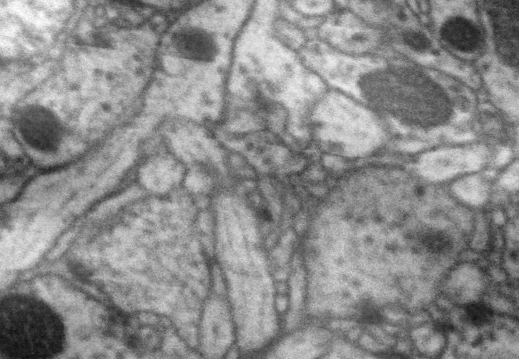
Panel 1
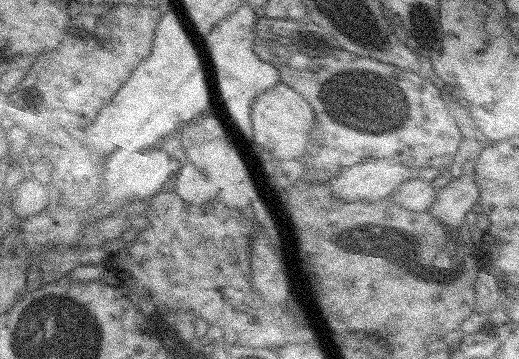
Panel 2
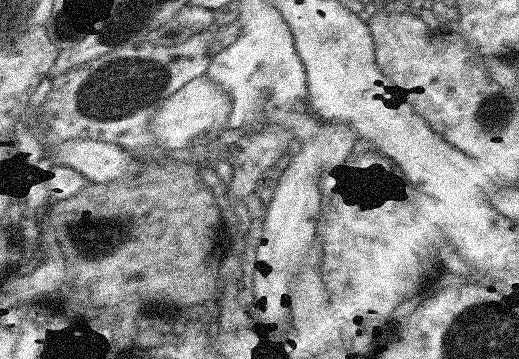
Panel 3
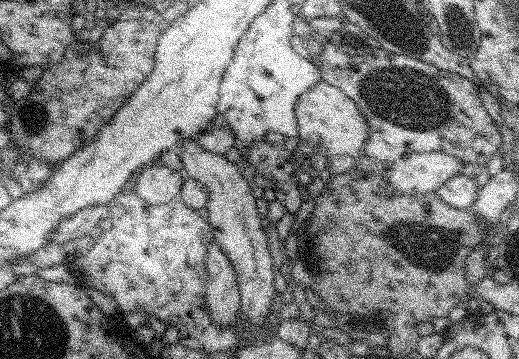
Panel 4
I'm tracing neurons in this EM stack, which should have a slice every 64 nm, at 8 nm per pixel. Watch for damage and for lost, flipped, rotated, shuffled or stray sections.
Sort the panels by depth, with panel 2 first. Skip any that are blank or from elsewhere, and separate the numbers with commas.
2, 4, 3, 1

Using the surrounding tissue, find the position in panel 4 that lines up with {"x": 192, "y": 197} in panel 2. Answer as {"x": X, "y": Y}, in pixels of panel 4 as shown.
{"x": 153, "y": 199}

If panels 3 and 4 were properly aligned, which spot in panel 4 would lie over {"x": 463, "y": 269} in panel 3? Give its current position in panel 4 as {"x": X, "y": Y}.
{"x": 45, "y": 260}

